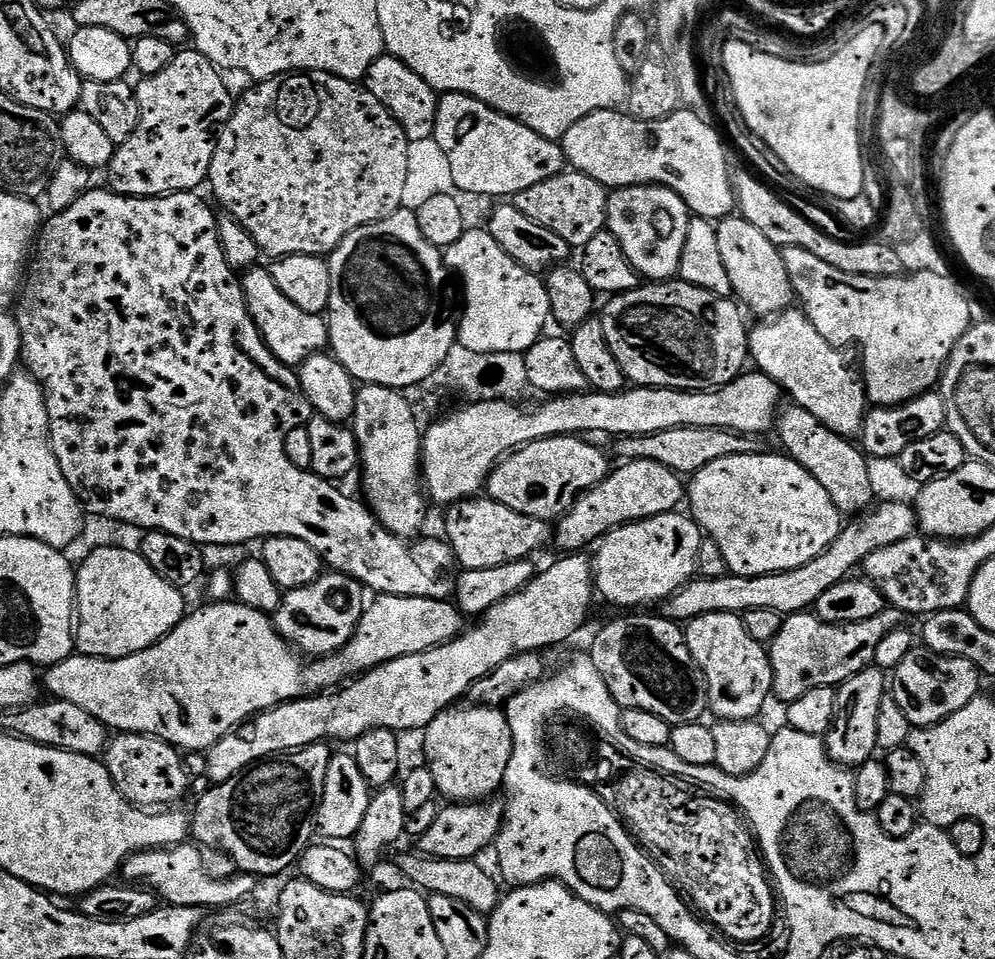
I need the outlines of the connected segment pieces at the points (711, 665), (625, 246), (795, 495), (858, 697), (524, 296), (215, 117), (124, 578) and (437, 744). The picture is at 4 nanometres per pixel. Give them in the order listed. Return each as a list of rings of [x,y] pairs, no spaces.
[[[735,612],[726,614],[702,614],[702,618],[687,621],[684,637],[690,646],[690,654],[698,662],[708,687],[708,707],[711,715],[720,720],[754,720],[761,714],[764,703],[772,696],[772,663],[765,645],[759,644],[746,630],[743,619]]]
[[[639,184],[633,188],[615,189],[608,197],[607,231],[618,238],[618,246],[622,246],[622,254],[634,266],[634,270],[648,282],[667,282],[680,271],[682,262],[682,246],[686,246],[686,230],[690,213],[686,202],[674,190],[662,188],[659,184]]]
[[[787,454],[780,456],[731,456],[718,458],[710,466],[691,473],[686,484],[686,504],[690,515],[706,533],[707,539],[718,542],[729,573],[734,576],[761,576],[794,570],[822,554],[842,530],[842,514],[830,502],[830,494],[822,490],[822,482],[814,478]]]
[[[875,666],[863,668],[836,688],[836,717],[826,737],[828,757],[835,764],[855,770],[877,755],[878,710],[886,695],[886,676]]]
[[[469,227],[454,246],[443,249],[442,255],[445,265],[451,271],[453,268],[464,283],[464,313],[458,319],[458,343],[481,354],[525,353],[545,335],[544,327],[550,324],[552,315],[547,283],[537,273],[518,266],[487,230]]]
[[[195,50],[177,51],[174,62],[170,62],[162,74],[143,77],[139,81],[141,84],[135,85],[140,121],[134,134],[117,147],[114,158],[108,163],[107,187],[120,196],[166,196],[170,192],[199,189],[199,184],[203,185],[208,178],[218,129],[231,118],[234,107],[234,95],[224,85],[223,78],[221,69],[215,68],[202,53]]]
[[[100,548],[94,550],[86,557],[76,568],[76,611],[78,623],[74,628],[74,648],[81,656],[97,656],[98,658],[106,658],[107,660],[117,660],[118,658],[126,658],[130,654],[138,654],[142,650],[146,650],[150,646],[154,646],[166,634],[173,632],[180,621],[186,615],[186,607],[184,608],[185,593],[181,589],[175,588],[170,582],[166,582],[166,578],[162,578],[158,574],[154,574],[154,566],[150,566],[150,562],[146,562],[146,558],[139,552],[131,553],[127,550],[114,548]]]
[[[471,702],[465,703],[465,708],[461,706],[453,706],[447,708],[445,712],[440,712],[438,715],[428,723],[427,728],[423,729],[422,736],[424,736],[424,760],[423,763],[430,770],[430,774],[434,774],[434,782],[436,783],[436,791],[441,797],[445,796],[445,801],[455,802],[458,804],[471,804],[473,802],[484,802],[492,796],[495,792],[501,791],[504,783],[504,775],[508,769],[508,763],[512,757],[512,731],[510,730],[510,722],[507,715],[500,708],[488,708],[484,704],[474,704]]]

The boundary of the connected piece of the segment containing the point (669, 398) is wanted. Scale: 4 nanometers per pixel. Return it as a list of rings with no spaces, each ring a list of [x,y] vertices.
[[[752,370],[747,374],[742,374],[737,380],[731,380],[726,386],[721,388],[714,388],[711,392],[679,392],[677,388],[641,388],[639,386],[629,387],[622,392],[615,392],[614,394],[606,394],[605,392],[597,392],[595,390],[589,390],[587,392],[573,392],[566,396],[554,396],[545,399],[545,404],[540,404],[537,408],[523,408],[522,403],[513,402],[511,400],[478,400],[469,403],[469,408],[464,408],[461,412],[456,412],[453,416],[448,416],[445,420],[437,419],[435,422],[428,425],[426,431],[422,436],[422,480],[426,485],[426,492],[429,497],[432,496],[438,503],[444,504],[443,506],[451,506],[453,504],[459,504],[461,500],[471,500],[479,497],[481,493],[485,491],[486,481],[489,474],[491,474],[493,468],[504,459],[510,452],[516,451],[524,444],[529,444],[535,440],[545,440],[551,436],[580,436],[581,434],[592,434],[588,432],[605,432],[606,435],[612,436],[611,438],[619,438],[621,436],[645,436],[646,434],[654,434],[655,432],[661,432],[662,430],[670,430],[671,428],[681,428],[682,426],[706,426],[707,428],[725,428],[731,432],[742,432],[745,436],[760,436],[765,434],[764,432],[771,433],[774,425],[778,419],[778,409],[781,407],[782,401],[782,389],[780,385],[774,383],[769,376],[765,376],[763,372],[759,370]]]

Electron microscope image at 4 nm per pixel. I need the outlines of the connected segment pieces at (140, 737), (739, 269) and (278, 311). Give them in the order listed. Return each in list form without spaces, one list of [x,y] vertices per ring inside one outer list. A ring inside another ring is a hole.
[[[141,732],[113,735],[102,753],[102,763],[122,798],[126,798],[134,808],[164,810],[179,805],[176,803],[188,792],[190,775],[181,749],[157,736]]]
[[[725,218],[719,221],[716,233],[718,250],[722,253],[726,274],[730,274],[735,299],[749,313],[752,311],[754,315],[760,316],[756,318],[772,318],[785,311],[791,305],[788,303],[793,303],[794,293],[790,274],[786,274],[783,251],[774,242],[770,242],[766,234],[761,234],[742,218]]]
[[[253,266],[243,273],[244,301],[250,318],[260,332],[266,346],[283,364],[299,366],[306,358],[317,356],[329,347],[328,322],[321,314],[306,314],[299,306],[294,306],[274,282],[271,271],[264,266]]]

